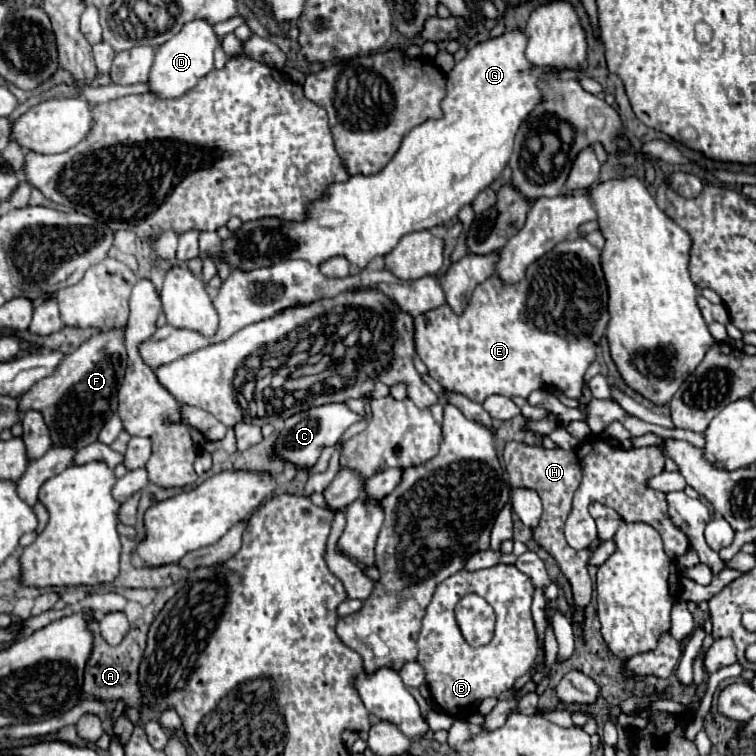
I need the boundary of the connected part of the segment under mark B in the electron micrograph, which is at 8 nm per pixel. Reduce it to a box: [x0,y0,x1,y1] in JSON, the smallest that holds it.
[417,564,537,720]

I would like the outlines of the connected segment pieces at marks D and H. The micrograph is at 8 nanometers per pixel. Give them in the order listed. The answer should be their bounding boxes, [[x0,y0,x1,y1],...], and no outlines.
[[147,20,219,100],[503,442,591,624]]

